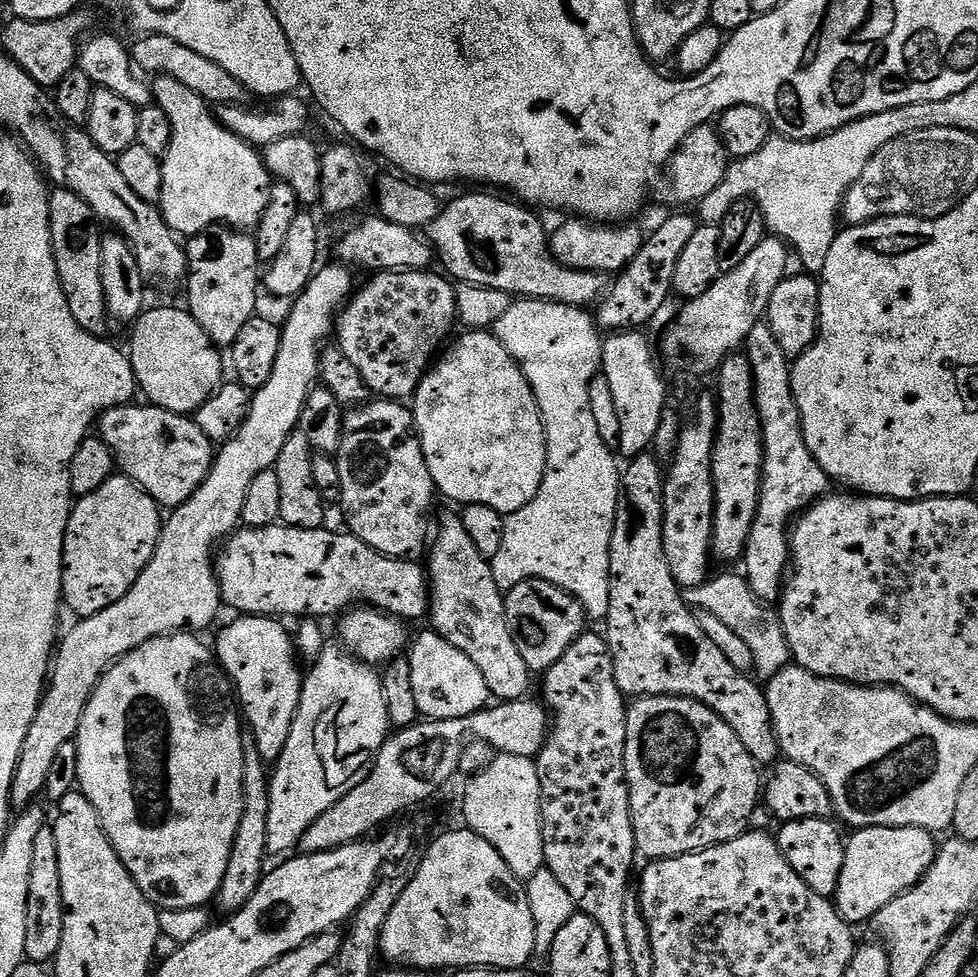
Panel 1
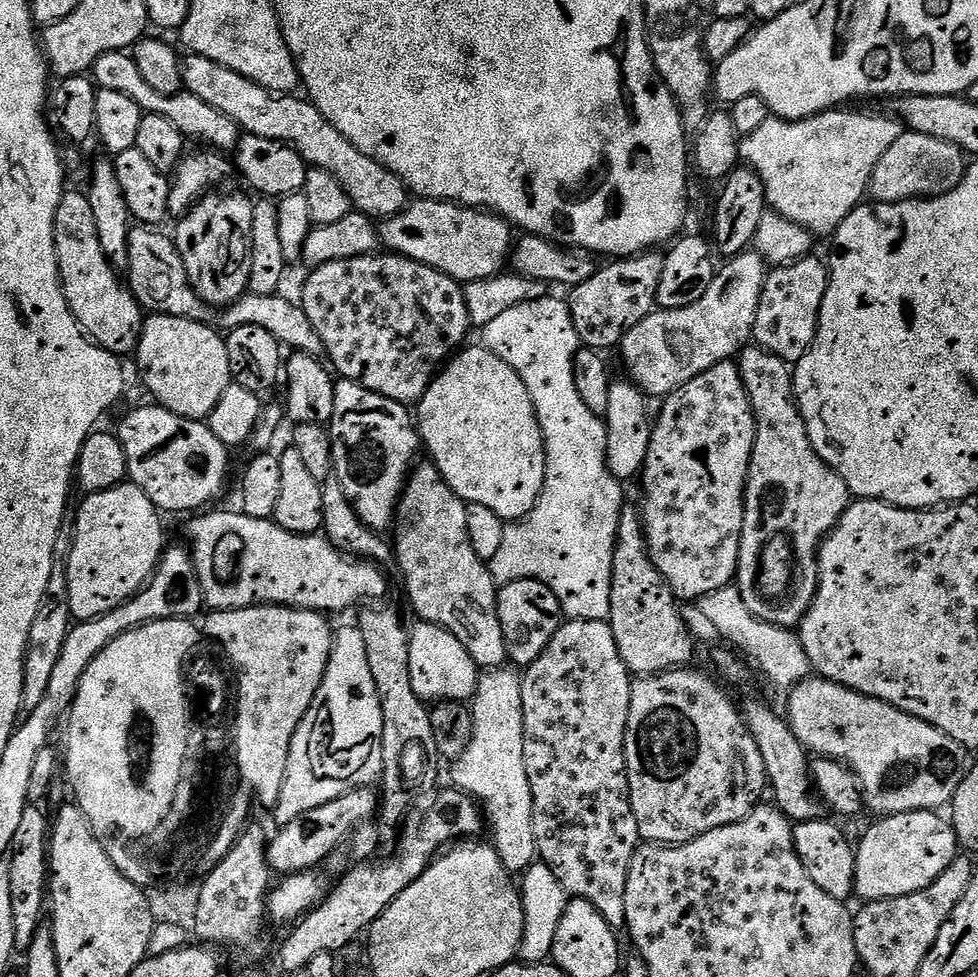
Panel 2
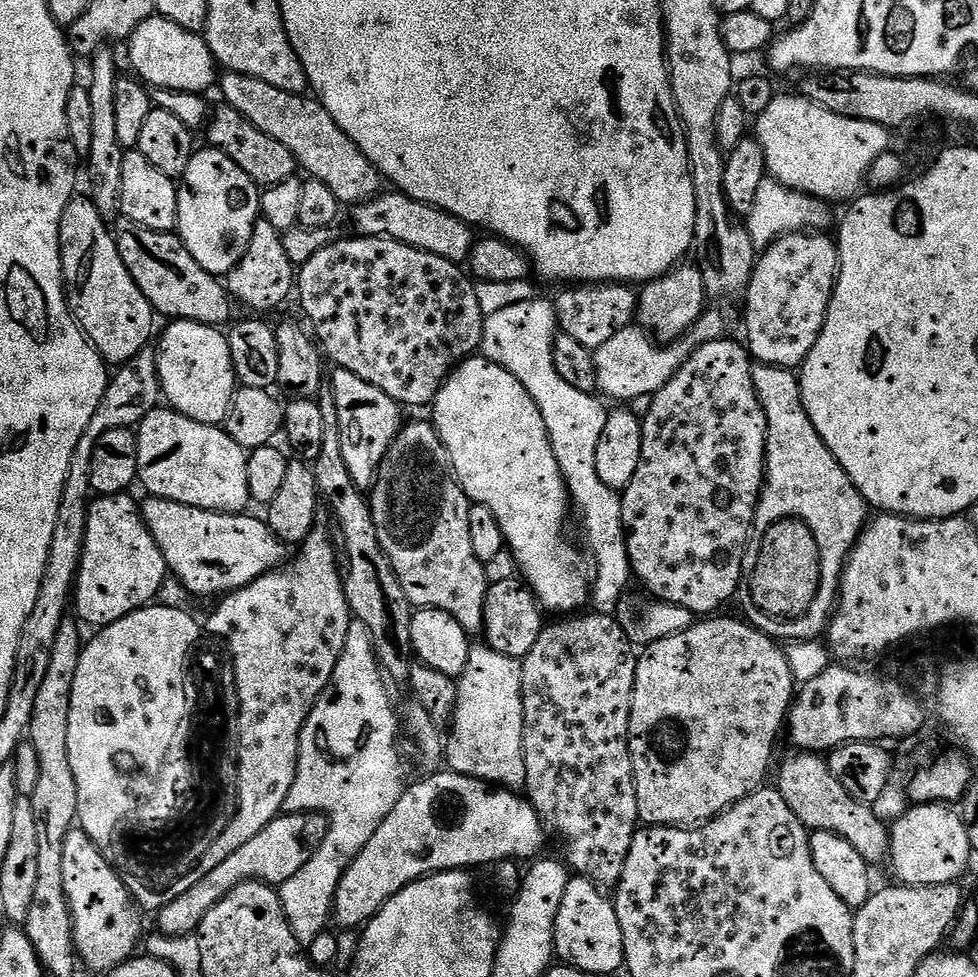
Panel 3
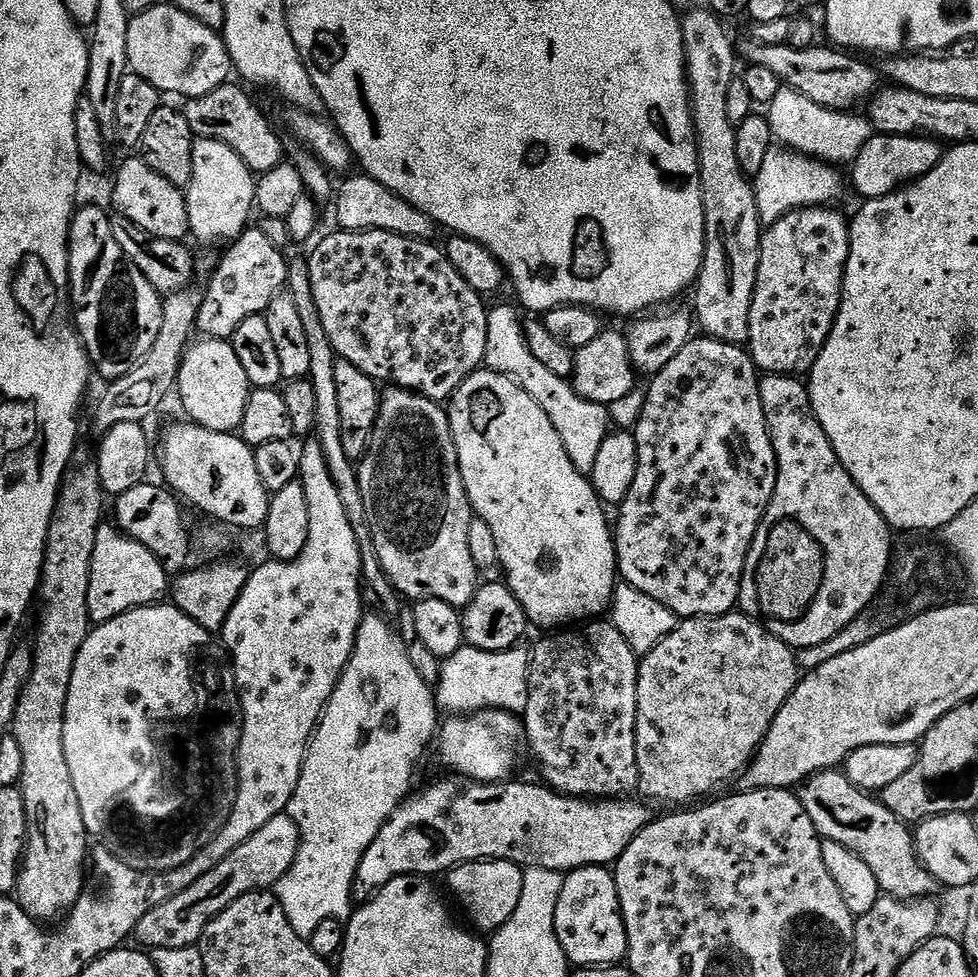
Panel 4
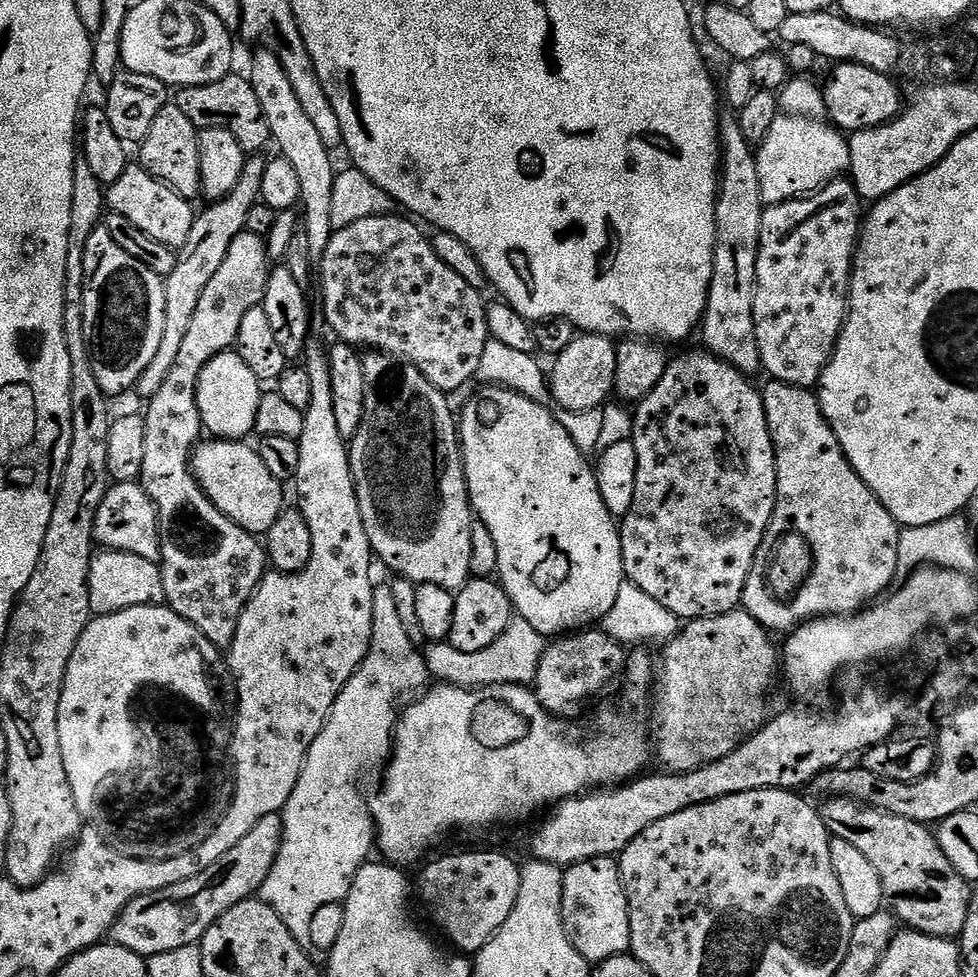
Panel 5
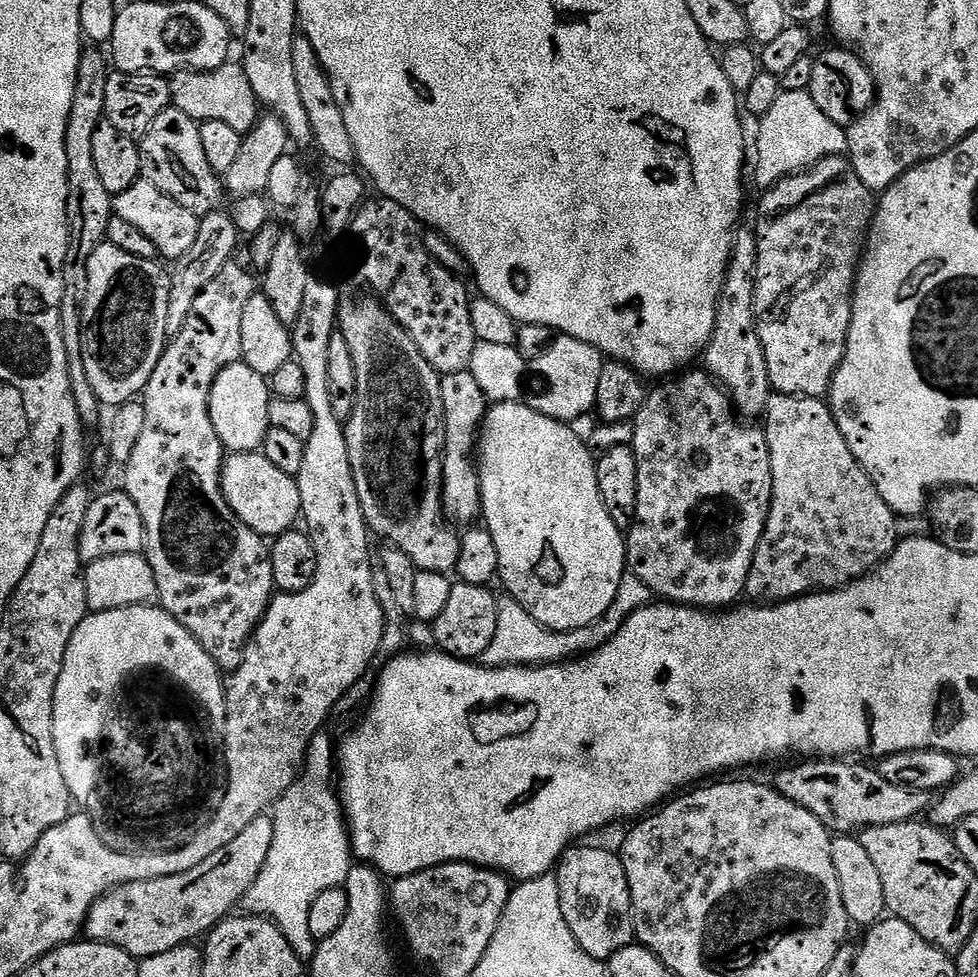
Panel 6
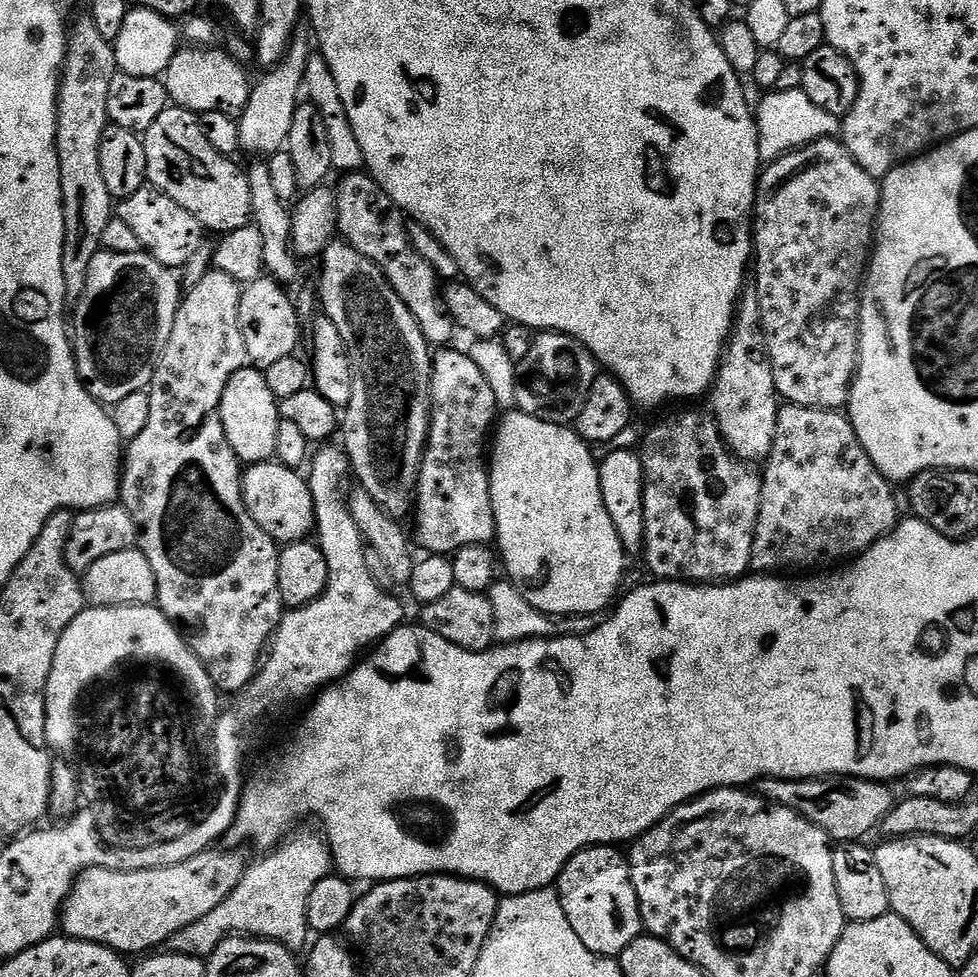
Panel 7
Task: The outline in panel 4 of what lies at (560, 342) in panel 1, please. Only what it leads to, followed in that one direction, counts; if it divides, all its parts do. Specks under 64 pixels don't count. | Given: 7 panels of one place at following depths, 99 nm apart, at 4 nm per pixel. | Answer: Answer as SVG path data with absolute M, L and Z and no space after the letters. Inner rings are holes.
M508 304L493 307L488 313L488 329L486 330L486 354L484 364L487 371L509 376L516 381L542 410L554 422L554 430L558 430L558 438L562 438L562 446L566 446L566 454L570 454L570 462L579 472L590 474L594 470L594 462L598 459L598 449L610 431L608 425L609 409L602 404L595 404L578 395L569 381L558 378L547 366L542 366L538 358L530 350L526 342L524 324L520 316Z

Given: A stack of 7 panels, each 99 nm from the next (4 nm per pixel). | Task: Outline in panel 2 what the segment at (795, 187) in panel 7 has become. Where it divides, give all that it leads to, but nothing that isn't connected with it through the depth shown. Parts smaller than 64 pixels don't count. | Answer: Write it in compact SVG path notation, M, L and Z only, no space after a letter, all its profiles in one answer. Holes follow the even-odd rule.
M809 254L792 264L773 267L766 278L752 335L755 343L759 344L761 348L778 354L778 358L782 358L789 366L795 366L804 357L806 350L810 350L810 346L814 342L820 321L822 298L826 294L826 286L828 285L828 270L829 265L825 261L823 264L816 254Z

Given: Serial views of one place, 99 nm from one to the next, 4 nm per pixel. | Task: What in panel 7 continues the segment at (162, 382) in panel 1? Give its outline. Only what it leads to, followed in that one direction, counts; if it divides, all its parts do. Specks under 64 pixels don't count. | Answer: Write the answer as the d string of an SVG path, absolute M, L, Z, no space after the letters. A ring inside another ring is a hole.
M245 366L242 370L235 372L230 378L230 382L226 382L226 390L222 394L222 402L220 403L220 417L222 418L222 426L226 430L226 438L241 465L263 464L275 457L278 426L281 421L280 405L274 398L274 394L270 394L270 386L266 386L266 378L261 369L255 366Z

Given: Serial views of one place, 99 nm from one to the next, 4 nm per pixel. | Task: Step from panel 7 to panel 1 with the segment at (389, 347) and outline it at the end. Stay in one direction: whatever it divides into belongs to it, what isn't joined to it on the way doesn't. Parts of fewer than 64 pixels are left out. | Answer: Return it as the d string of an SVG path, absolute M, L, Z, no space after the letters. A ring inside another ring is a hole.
M455 511L448 512L441 518L436 534L434 530L434 535L431 537L430 547L426 552L427 556L426 571L430 589L431 627L439 636L446 638L450 646L458 646L458 650L462 650L462 654L466 654L466 658L470 658L470 662L474 662L474 666L482 670L482 678L486 678L489 693L497 701L525 699L529 695L530 673L526 662L522 662L522 654L518 654L518 646L514 646L514 638L506 622L505 593L501 592L498 582L494 582L491 563L482 554L478 554L474 541L470 539L470 534L466 534L460 517Z

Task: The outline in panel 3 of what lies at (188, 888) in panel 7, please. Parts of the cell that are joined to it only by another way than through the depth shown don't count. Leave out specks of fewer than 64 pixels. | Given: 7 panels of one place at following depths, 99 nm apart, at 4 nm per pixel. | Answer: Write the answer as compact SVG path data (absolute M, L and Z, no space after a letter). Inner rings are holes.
M302 812L277 816L274 822L270 822L270 826L266 826L266 830L262 830L262 834L250 838L250 842L230 854L230 858L226 858L222 866L217 866L211 874L206 874L206 878L202 878L198 886L186 890L182 898L174 898L174 902L161 908L158 913L159 931L166 936L191 936L199 929L202 918L206 918L206 914L210 914L210 910L214 910L214 906L218 906L218 902L222 902L222 898L226 898L226 894L234 890L234 886L244 883L245 880L258 880L261 884L279 886L294 878L294 874L298 874L302 866L306 866L309 855L315 852L318 837L322 838L328 833L327 821L320 821L316 836L308 820L311 819Z

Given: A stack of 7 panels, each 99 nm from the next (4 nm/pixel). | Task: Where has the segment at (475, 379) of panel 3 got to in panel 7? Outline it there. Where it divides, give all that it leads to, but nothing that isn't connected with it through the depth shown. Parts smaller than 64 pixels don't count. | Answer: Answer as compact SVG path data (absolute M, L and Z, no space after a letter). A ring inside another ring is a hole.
M519 410L509 411L505 416L508 417L505 420L503 417L494 428L494 439L490 444L490 467L488 470L490 498L494 506L494 522L496 523L495 543L497 545L500 544L498 556L502 561L503 571L504 568L508 571L505 572L507 579L511 580L512 585L520 591L522 598L526 598L526 602L530 602L530 606L542 610L548 616L603 613L617 599L618 593L621 591L626 571L626 564L624 564L626 553L622 542L618 538L618 530L614 530L614 522L610 518L610 510L606 510L606 502L602 498L600 465L597 457L592 457L593 449L571 427L562 424L551 424Z

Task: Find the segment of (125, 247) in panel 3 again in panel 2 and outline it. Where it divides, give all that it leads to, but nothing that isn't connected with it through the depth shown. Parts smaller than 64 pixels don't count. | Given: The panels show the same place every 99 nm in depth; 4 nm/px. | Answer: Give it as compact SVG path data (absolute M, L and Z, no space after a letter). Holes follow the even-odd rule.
M134 226L130 230L126 284L141 308L161 316L198 320L220 330L231 330L238 326L262 326L270 330L270 334L274 334L274 338L285 349L306 352L309 356L320 356L325 351L324 342L318 336L318 330L310 324L310 318L306 318L303 307L297 301L295 304L287 300L284 294L267 296L249 290L239 300L223 305L219 310L208 304L194 290L186 262L182 262L182 254L178 254L176 249L175 239L169 233L167 236L160 231L164 230L152 226Z

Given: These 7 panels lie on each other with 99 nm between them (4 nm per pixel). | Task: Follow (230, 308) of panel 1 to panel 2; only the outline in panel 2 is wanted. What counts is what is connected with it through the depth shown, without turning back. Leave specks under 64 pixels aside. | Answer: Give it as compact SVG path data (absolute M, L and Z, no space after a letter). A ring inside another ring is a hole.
M224 190L201 196L179 217L180 225L174 231L176 249L182 254L182 262L186 262L194 290L213 306L232 304L250 288L254 200L240 192L220 191Z

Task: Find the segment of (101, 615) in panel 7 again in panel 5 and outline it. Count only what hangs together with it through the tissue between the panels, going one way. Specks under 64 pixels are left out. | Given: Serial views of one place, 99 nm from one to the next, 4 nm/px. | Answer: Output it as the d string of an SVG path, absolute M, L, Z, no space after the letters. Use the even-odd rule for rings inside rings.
M134 606L118 614L106 614L88 621L86 630L82 630L82 638L78 638L78 646L74 646L74 654L70 654L70 666L66 666L62 698L58 702L58 742L62 746L66 778L70 778L70 790L74 790L74 802L80 812L92 808L92 791L96 784L100 784L108 772L116 772L116 768L124 768L124 764L132 760L128 696L132 696L136 684L145 684L148 680L172 684L172 688L184 692L184 696L196 700L196 704L212 708L218 696L208 685L208 668L204 665L200 644L202 637L198 630L167 606Z

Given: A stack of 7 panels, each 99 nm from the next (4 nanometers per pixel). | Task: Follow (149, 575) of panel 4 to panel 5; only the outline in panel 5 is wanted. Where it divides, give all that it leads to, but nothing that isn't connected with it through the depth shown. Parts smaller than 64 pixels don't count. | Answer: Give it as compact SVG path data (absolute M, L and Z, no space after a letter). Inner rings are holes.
M97 551L90 562L88 589L93 617L118 614L134 606L150 606L151 604L160 606L165 603L159 563L142 558L138 554Z

